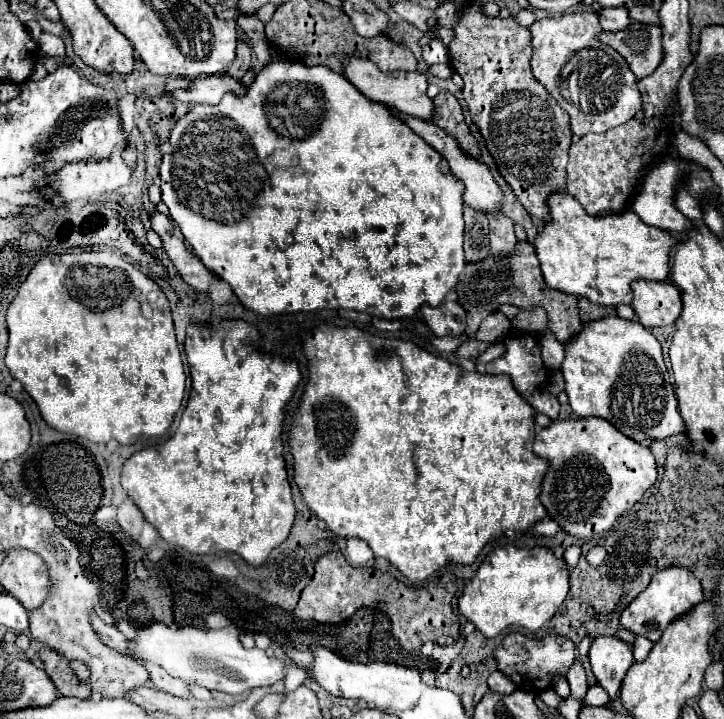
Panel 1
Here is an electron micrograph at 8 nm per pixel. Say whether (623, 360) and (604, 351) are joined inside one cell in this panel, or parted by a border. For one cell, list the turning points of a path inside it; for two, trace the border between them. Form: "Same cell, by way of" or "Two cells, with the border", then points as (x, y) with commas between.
Same cell, by way of (615, 354)

